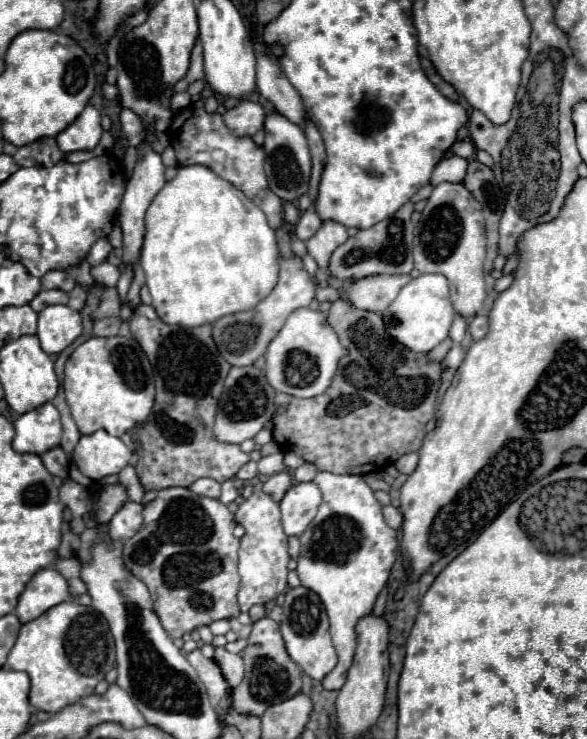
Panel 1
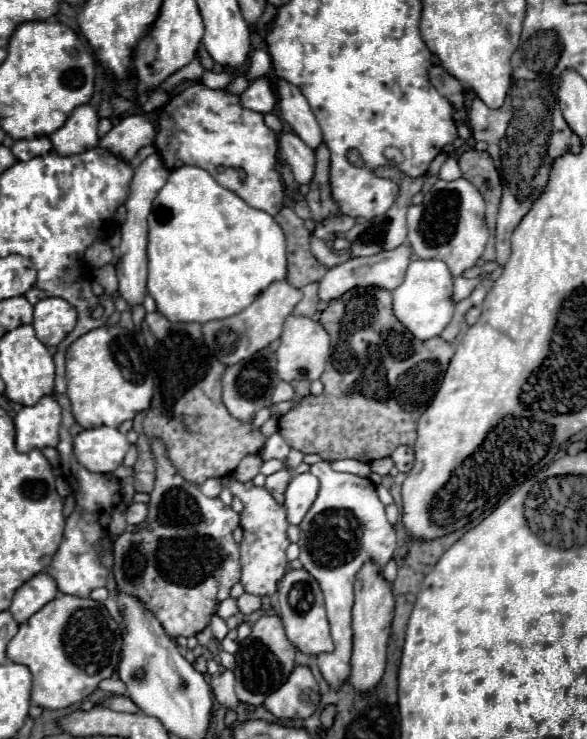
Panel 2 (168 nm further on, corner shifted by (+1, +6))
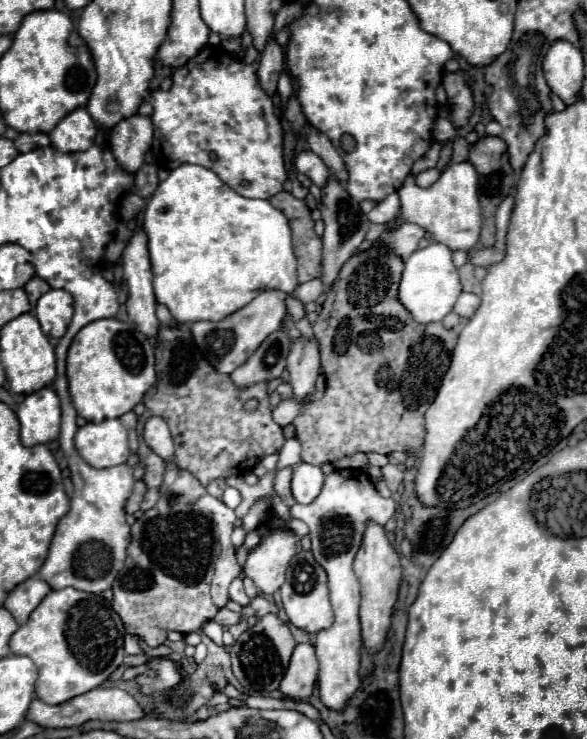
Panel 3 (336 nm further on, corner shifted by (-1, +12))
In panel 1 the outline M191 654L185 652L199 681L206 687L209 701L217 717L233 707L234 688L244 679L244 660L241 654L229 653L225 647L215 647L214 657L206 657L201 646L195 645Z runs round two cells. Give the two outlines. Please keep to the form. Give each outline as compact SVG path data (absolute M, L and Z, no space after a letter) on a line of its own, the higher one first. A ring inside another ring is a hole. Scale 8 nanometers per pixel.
M195 645L191 654L185 652L187 661L193 666L199 681L206 687L209 701L217 717L229 711L233 707L234 689L221 671L221 666L214 657L206 657L202 653L201 646Z
M215 647L214 660L221 666L221 671L231 687L238 688L244 679L244 660L241 654L229 653L225 647Z

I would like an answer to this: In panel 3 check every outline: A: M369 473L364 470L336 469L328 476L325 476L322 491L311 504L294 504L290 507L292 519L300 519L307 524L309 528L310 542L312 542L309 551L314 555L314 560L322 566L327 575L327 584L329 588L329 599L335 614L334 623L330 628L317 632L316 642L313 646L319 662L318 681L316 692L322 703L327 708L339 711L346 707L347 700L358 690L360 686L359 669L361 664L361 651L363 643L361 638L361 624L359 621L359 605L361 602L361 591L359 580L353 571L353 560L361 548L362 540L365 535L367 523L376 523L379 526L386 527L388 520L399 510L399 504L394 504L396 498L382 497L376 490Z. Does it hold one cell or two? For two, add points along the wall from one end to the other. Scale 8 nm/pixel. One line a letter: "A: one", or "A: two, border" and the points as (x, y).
A: one

